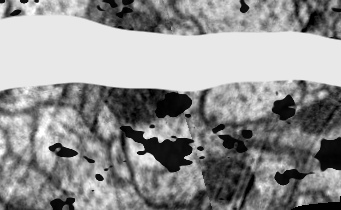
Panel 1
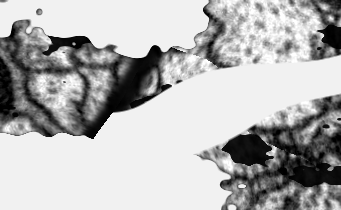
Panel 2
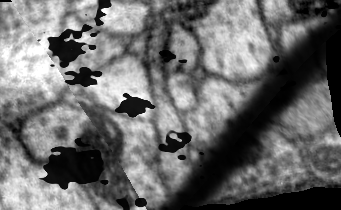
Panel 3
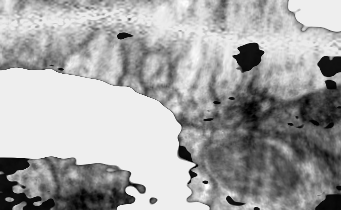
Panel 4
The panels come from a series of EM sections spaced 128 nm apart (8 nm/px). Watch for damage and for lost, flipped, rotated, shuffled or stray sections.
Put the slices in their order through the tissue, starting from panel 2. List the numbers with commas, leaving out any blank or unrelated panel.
2, 1, 4, 3

